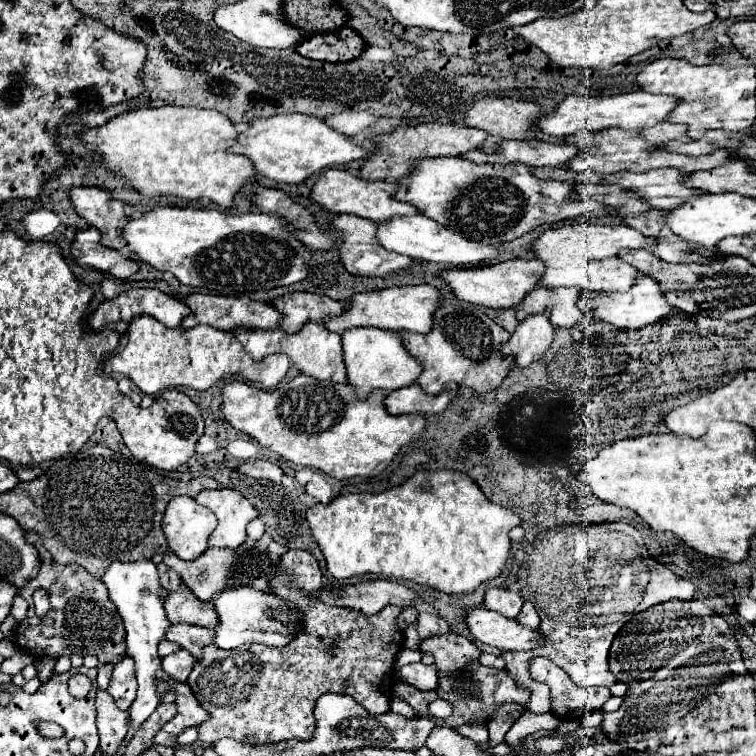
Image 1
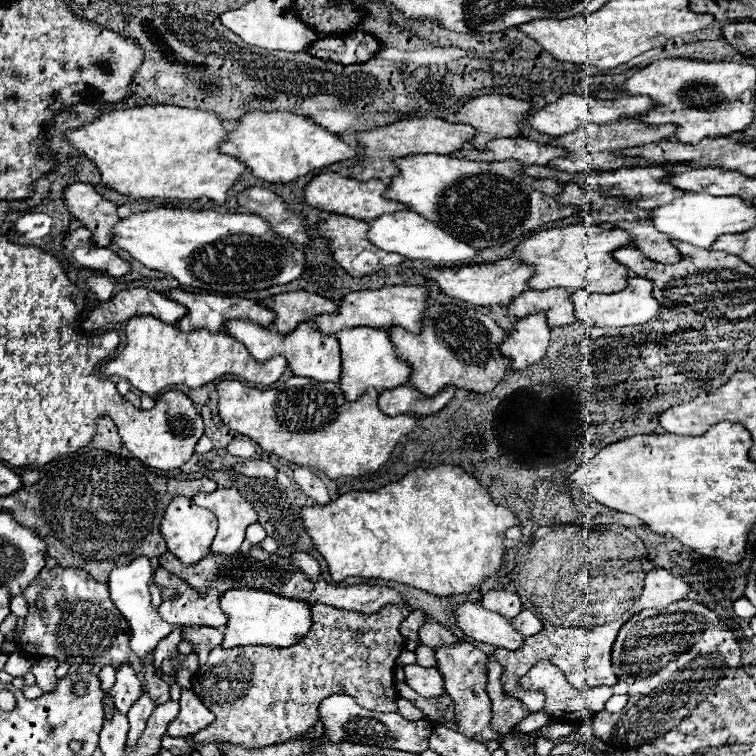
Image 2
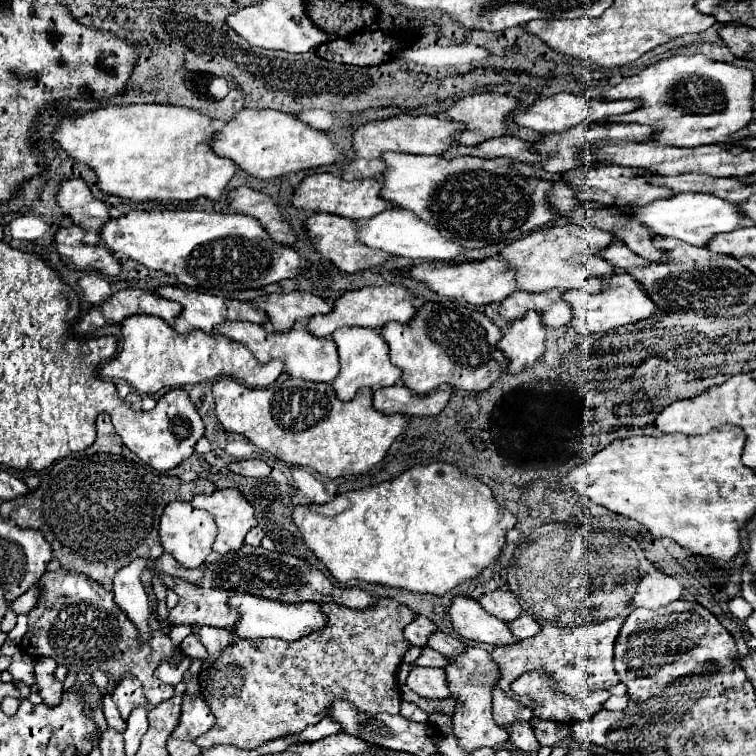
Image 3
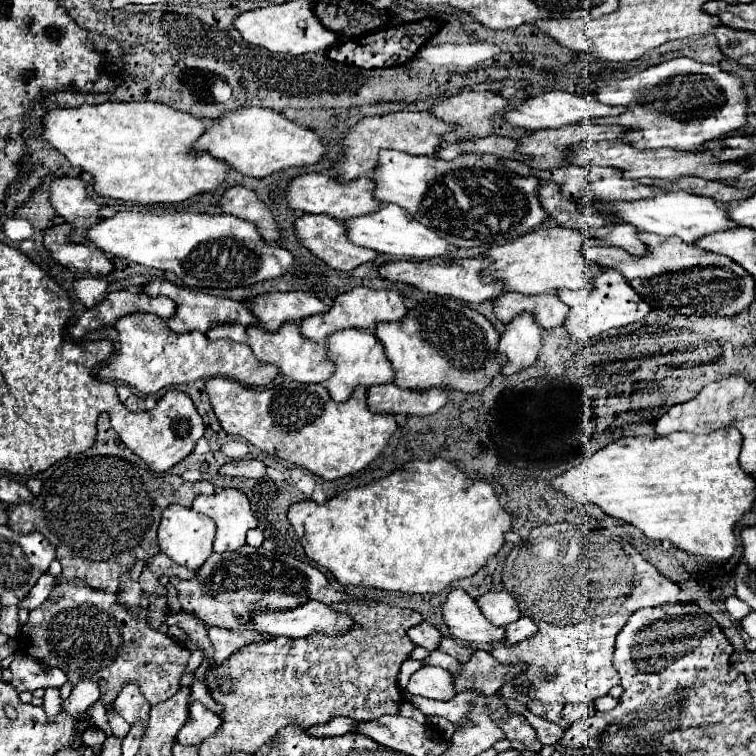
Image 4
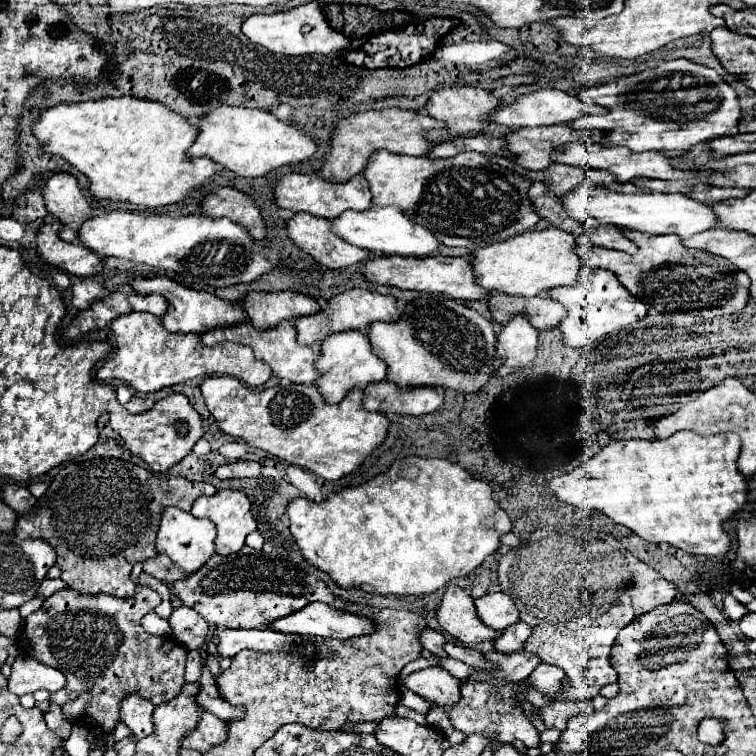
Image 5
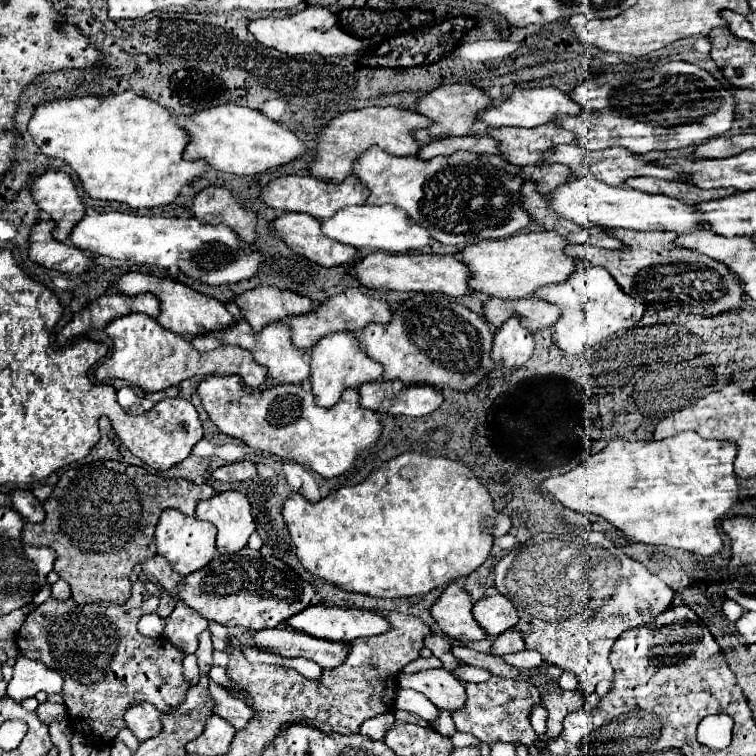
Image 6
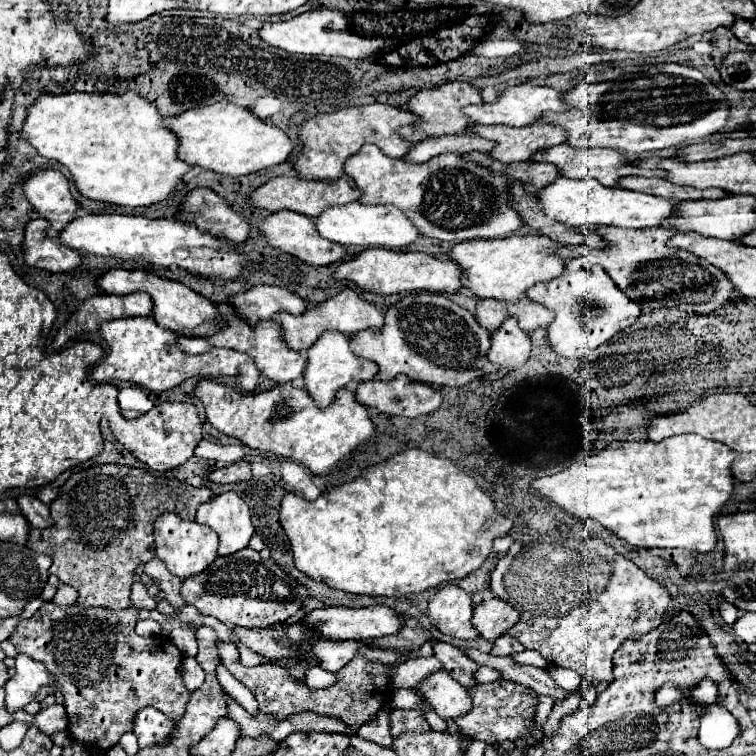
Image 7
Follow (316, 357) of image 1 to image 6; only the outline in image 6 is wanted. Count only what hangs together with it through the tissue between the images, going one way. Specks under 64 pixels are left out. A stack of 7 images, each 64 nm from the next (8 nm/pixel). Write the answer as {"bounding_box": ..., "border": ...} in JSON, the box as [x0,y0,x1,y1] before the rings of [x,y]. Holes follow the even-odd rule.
{"bounding_box":[190,318,310,384],"border":[[[240,318],[236,320],[232,326],[228,326],[226,330],[222,332],[212,332],[212,334],[206,334],[206,336],[196,336],[190,340],[192,348],[196,348],[198,352],[206,352],[206,350],[212,350],[216,348],[218,344],[232,344],[232,346],[240,346],[240,348],[246,348],[252,352],[254,360],[268,368],[268,376],[274,378],[276,382],[292,382],[292,384],[300,384],[302,380],[308,380],[310,376],[310,352],[304,352],[296,346],[292,346],[292,340],[290,340],[290,328],[286,326],[286,322],[276,322],[276,324],[268,324],[268,328],[262,328],[260,332],[254,332],[250,328],[250,324]]]}

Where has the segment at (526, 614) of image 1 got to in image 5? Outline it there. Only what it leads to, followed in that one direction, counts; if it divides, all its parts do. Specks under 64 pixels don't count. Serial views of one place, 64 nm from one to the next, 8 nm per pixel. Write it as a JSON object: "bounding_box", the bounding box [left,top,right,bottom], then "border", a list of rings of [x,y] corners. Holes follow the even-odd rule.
{"bounding_box":[494,622,530,654],"border":[[[516,622],[510,628],[506,628],[496,640],[494,640],[494,650],[496,652],[504,652],[504,654],[512,654],[512,652],[520,652],[524,648],[524,642],[528,640],[530,634],[530,626],[526,622]]]}

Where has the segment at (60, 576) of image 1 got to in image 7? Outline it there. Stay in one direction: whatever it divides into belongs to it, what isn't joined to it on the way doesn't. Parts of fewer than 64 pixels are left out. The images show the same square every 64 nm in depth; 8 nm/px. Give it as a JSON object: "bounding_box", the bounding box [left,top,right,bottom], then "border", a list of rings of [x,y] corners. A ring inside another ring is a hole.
{"bounding_box":[8,582,190,750],"border":[[[136,582],[132,586],[132,606],[126,610],[108,610],[108,608],[80,608],[68,606],[60,608],[54,602],[46,602],[32,618],[20,620],[12,636],[8,638],[18,652],[28,654],[30,658],[42,662],[46,670],[56,678],[58,688],[64,694],[64,708],[68,714],[68,732],[74,742],[84,744],[88,750],[108,750],[112,748],[122,734],[132,732],[132,716],[144,706],[152,706],[164,712],[174,722],[184,716],[186,702],[190,692],[182,684],[180,664],[182,652],[168,640],[160,642],[156,638],[142,638],[134,632],[136,614],[142,608],[156,608],[156,600],[148,596],[146,586]]]}

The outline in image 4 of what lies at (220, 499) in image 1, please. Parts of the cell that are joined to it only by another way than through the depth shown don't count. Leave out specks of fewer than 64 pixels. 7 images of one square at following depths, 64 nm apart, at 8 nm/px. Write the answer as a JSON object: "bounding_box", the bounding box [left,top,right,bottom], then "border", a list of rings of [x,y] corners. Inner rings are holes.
{"bounding_box":[192,488,256,554],"border":[[[226,488],[212,496],[198,496],[192,504],[192,510],[210,516],[216,522],[216,554],[238,550],[246,542],[246,532],[256,528],[250,502],[240,490]]]}

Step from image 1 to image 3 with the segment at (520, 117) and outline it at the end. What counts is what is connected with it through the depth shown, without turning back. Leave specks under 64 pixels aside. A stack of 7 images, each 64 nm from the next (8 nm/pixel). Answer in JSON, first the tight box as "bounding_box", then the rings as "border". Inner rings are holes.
{"bounding_box":[444,92,518,146],"border":[[[482,92],[456,100],[444,112],[444,116],[466,126],[464,132],[460,132],[458,142],[476,146],[482,140],[508,134],[506,118],[510,118],[518,106],[518,100],[510,96],[502,96],[498,92]]]}

